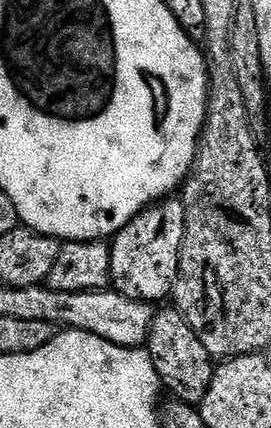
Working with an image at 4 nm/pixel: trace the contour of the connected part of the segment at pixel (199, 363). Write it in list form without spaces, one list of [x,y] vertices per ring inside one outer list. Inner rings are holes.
[[[164,306],[161,312],[157,311],[152,317],[152,325],[148,327],[146,350],[154,362],[154,370],[158,370],[161,385],[179,403],[189,406],[199,406],[210,390],[210,382],[214,371],[214,358],[202,346],[198,334],[186,322],[181,312],[175,307]]]

